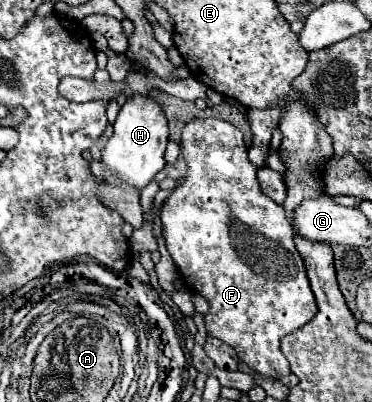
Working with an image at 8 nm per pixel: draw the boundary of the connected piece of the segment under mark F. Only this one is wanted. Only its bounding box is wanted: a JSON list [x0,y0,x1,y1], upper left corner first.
[161,118,317,378]

